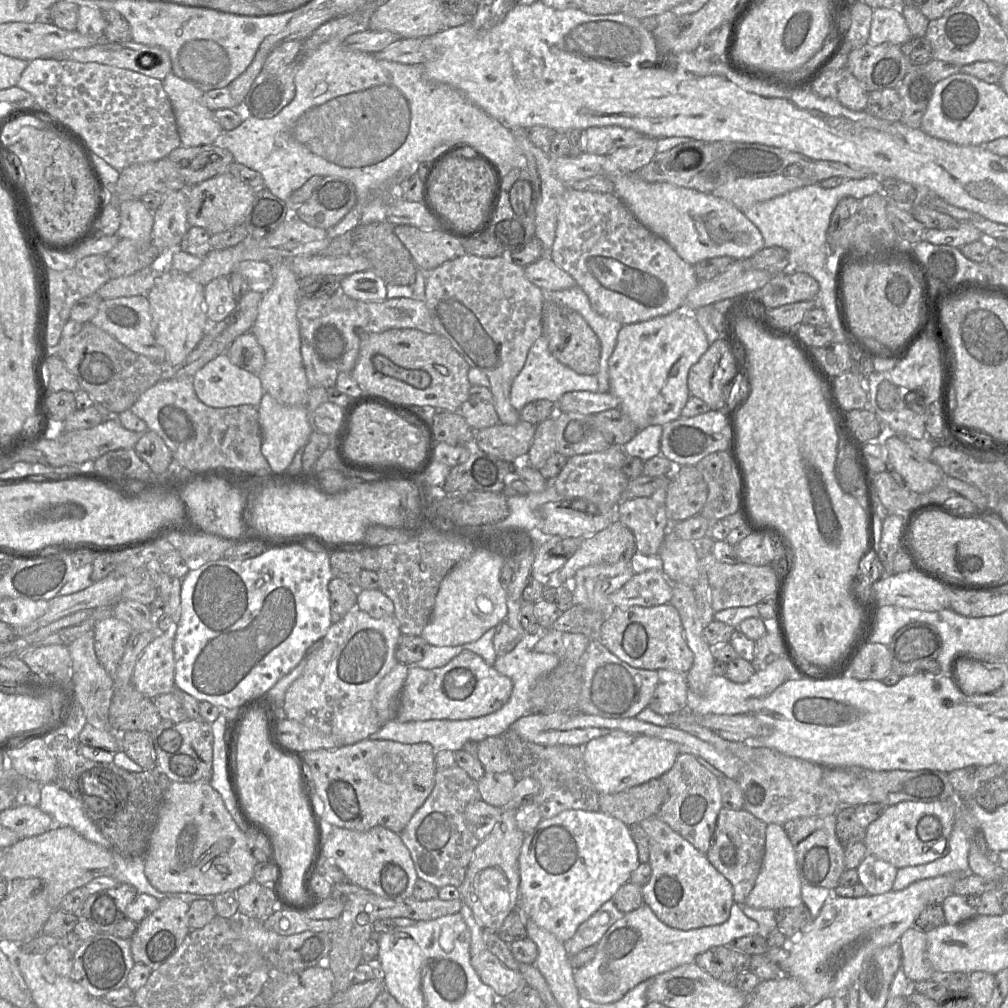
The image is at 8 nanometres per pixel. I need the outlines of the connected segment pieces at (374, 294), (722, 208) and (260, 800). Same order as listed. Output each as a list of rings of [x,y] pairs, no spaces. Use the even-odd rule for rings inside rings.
[[[372,270],[356,271],[342,277],[340,290],[358,301],[380,302],[387,299],[386,282]]]
[[[634,173],[614,177],[615,194],[651,232],[664,239],[687,263],[720,256],[748,259],[765,248],[759,229],[732,203],[712,193],[670,183],[644,181]]]
[[[261,710],[252,711],[243,721],[237,742],[235,762],[244,807],[250,819],[262,827],[273,841],[275,858],[283,872],[281,890],[285,899],[296,905],[312,905],[315,899],[309,892],[307,877],[315,864],[318,846],[316,821],[310,805],[309,788],[296,762],[280,754],[269,743],[265,718]]]

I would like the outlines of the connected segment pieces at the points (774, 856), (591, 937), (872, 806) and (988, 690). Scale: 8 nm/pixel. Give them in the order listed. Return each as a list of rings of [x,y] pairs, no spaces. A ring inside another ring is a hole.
[[[768,824],[766,826],[765,854],[762,868],[755,886],[745,901],[745,905],[756,909],[771,910],[796,907],[803,903],[801,886],[796,853],[790,839],[781,825]]]
[[[613,899],[608,900],[564,943],[567,952],[576,955],[585,948],[596,945],[607,930],[624,915],[625,913],[615,906]]]
[[[867,803],[857,805],[842,805],[836,814],[836,835],[842,846],[848,847],[856,842],[862,842],[865,838],[868,826],[883,812],[884,806],[880,803]]]
[[[971,657],[955,660],[953,677],[960,689],[969,695],[992,694],[1003,683],[1003,672],[999,668],[980,665]]]

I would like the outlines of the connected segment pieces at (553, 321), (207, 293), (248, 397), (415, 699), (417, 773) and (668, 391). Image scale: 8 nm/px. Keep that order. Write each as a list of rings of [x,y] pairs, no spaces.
[[[546,300],[542,309],[542,327],[549,349],[559,362],[578,374],[597,376],[601,344],[596,333],[580,313],[562,304]]]
[[[220,276],[204,286],[204,306],[210,324],[224,320],[236,308],[228,276]]]
[[[222,353],[199,369],[192,377],[197,397],[207,406],[225,408],[239,405],[258,406],[264,394],[258,375],[234,365],[226,353]]]
[[[463,651],[440,668],[427,670],[409,666],[395,720],[406,723],[436,719],[466,720],[486,716],[500,710],[509,701],[512,689],[510,678],[486,664],[479,655]]]
[[[366,739],[334,750],[304,752],[317,797],[323,804],[324,825],[366,832],[382,826],[400,834],[414,813],[426,801],[435,785],[435,750],[428,743],[402,744],[388,740]]]
[[[670,313],[665,316],[656,317],[647,321],[626,324],[620,329],[617,337],[616,347],[609,358],[609,378],[610,378],[610,392],[613,393],[620,400],[619,408],[624,412],[636,425],[636,427],[641,430],[651,425],[665,425],[671,421],[678,419],[681,415],[681,411],[685,406],[690,392],[687,386],[687,378],[690,368],[700,359],[700,357],[709,348],[709,342],[707,337],[697,322],[696,318],[687,317],[682,314]]]

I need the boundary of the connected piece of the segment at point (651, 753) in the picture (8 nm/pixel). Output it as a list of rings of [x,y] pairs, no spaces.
[[[624,732],[592,739],[583,746],[586,773],[598,794],[615,794],[658,779],[672,768],[679,754],[674,742]]]

